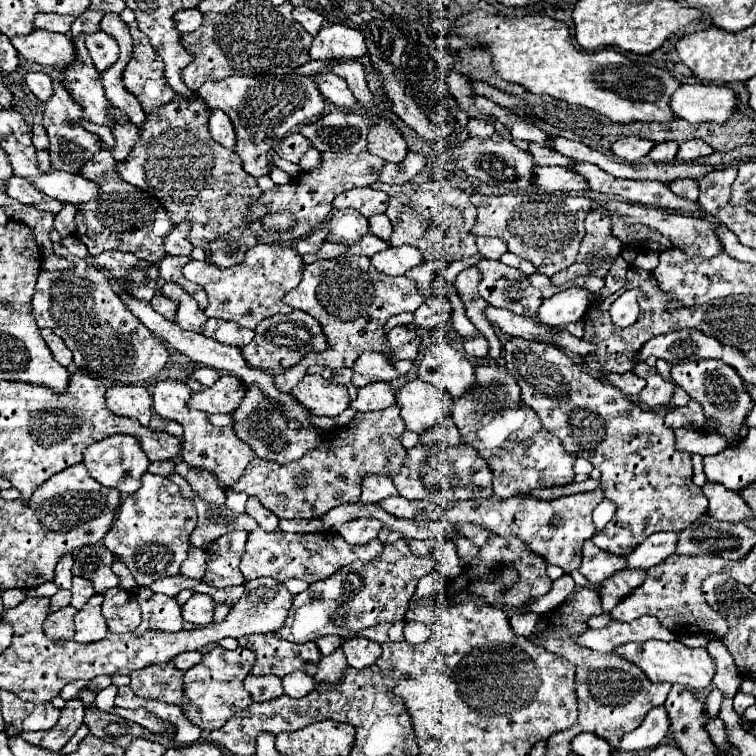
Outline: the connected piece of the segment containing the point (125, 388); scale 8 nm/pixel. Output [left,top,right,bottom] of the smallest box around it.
[107,384,153,426]

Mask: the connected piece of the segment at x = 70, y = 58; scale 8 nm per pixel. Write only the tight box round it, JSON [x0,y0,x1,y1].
[11,30,77,72]

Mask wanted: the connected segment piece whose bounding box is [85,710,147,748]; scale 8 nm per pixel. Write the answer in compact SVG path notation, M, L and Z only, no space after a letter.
M85 712L85 724L89 724L91 734L103 738L105 742L119 746L119 748L127 748L135 738L143 738L145 736L145 728L139 726L137 722L125 720L121 716L109 714L109 712Z

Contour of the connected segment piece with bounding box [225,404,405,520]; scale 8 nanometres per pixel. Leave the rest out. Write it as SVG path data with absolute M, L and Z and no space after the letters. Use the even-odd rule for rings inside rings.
M393 404L385 410L357 414L357 418L343 426L327 432L327 446L307 452L301 460L291 464L275 464L255 458L243 472L243 476L225 490L245 492L257 498L267 510L275 512L285 520L299 518L321 518L331 508L359 502L363 476L377 474L393 478L405 460L405 448L399 442L405 426L399 416L399 406Z

